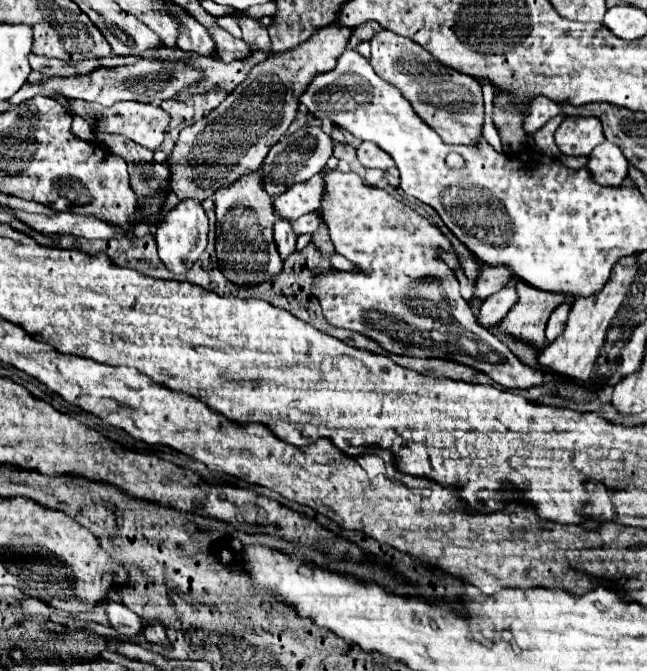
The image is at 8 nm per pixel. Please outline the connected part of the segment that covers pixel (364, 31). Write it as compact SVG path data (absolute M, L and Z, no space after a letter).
M365 22L361 26L357 26L353 30L353 36L349 40L349 46L351 48L357 48L361 42L371 42L373 34L377 34L381 30L381 26L377 26L377 22Z

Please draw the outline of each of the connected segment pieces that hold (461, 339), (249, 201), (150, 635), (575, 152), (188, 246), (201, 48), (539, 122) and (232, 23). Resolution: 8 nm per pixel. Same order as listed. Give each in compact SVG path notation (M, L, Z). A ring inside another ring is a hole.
M325 170L321 172L321 176L325 178L325 198L321 198L321 214L329 228L335 252L345 256L355 266L349 272L333 268L325 270L311 284L311 296L319 300L323 316L331 326L359 332L375 342L385 344L389 350L397 348L397 354L401 356L445 358L457 364L465 364L487 374L493 382L505 388L525 390L535 384L543 384L541 370L521 364L521 360L515 354L511 354L511 350L497 336L493 336L489 330L477 324L471 306L459 294L459 282L454 272L444 261L437 260L438 249L454 253L451 242L437 227L431 226L423 216L419 216L413 208L401 204L389 192L365 186L355 172L341 174L339 170ZM409 322L419 332L425 332L425 336L389 338L391 332L403 332L403 326L409 326Z
M257 174L243 176L231 186L221 188L215 194L215 212L217 212L217 262L223 276L235 286L257 286L273 280L283 262L277 254L277 246L273 242L273 198L265 194L261 186L261 178Z
M151 624L151 626L147 626L145 632L143 632L143 636L145 636L147 642L151 642L151 644L159 644L159 646L165 646L165 648L171 646L171 642L167 640L165 628L159 626L159 624Z
M565 116L565 120L555 132L555 142L561 154L569 154L569 156L587 156L603 140L605 136L601 130L601 122L593 116L589 118Z
M185 200L179 206L167 210L165 220L159 224L155 240L159 246L159 258L167 270L175 274L185 274L201 256L207 246L207 214L197 200Z
M171 4L171 12L181 20L181 26L179 26L181 34L179 34L177 46L187 52L197 52L199 56L215 56L217 46L211 34L205 30L205 26L201 26L197 20L187 16L183 8L179 8L177 4Z
M539 96L531 102L529 114L525 116L525 132L531 134L533 130L539 130L547 120L551 120L553 116L561 114L561 106L557 106L555 102L551 102L545 96Z
M231 16L219 17L218 25L229 32L231 36L235 36L235 38L243 38L243 36L241 36L241 28L239 28L239 24L237 24L235 18L231 18Z

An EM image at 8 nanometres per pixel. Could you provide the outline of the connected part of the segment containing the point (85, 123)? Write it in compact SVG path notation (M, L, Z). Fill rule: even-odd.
M74 116L71 128L73 134L87 142L95 142L96 136L89 126L89 121L81 118L80 116Z

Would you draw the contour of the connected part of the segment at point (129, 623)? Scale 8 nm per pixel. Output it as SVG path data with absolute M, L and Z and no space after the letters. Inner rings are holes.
M107 602L107 616L111 620L111 626L125 638L131 638L143 630L143 620L123 604Z

